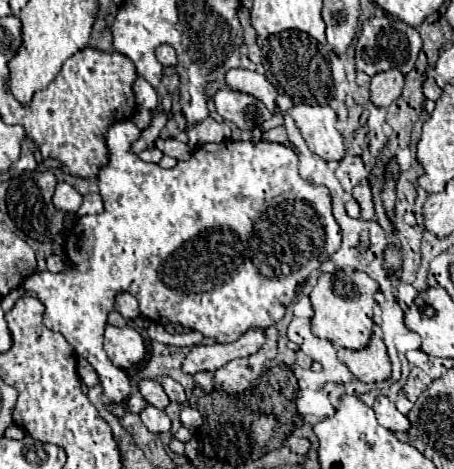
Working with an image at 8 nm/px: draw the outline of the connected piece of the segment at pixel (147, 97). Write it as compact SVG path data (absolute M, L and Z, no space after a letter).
M138 74L133 84L133 91L136 97L138 105L148 108L148 110L154 110L158 106L158 96L156 96L156 90Z

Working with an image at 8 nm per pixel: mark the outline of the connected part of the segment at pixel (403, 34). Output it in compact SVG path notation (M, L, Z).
M374 16L362 24L362 34L356 44L356 70L368 76L374 76L386 70L400 70L402 74L408 74L418 58L420 48L422 48L422 40L412 26L408 26L398 18L394 20L388 16L382 16L382 18Z

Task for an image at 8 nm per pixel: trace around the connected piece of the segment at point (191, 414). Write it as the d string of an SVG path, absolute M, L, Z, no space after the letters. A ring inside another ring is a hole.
M188 404L182 408L182 412L180 412L180 420L182 420L182 426L184 428L188 428L188 430L192 430L192 432L196 432L200 426L202 426L202 416L200 416L200 412L196 410L196 408L190 408Z

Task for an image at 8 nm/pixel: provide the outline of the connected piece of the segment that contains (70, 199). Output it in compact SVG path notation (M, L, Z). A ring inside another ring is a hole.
M58 182L54 192L54 206L62 212L76 212L82 204L82 194L68 182Z

